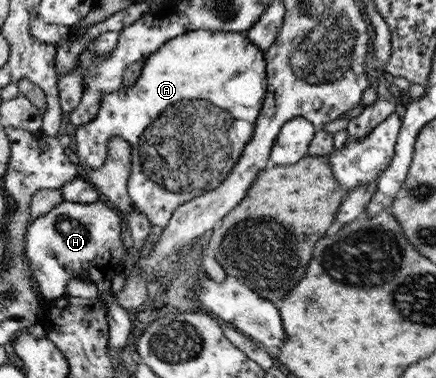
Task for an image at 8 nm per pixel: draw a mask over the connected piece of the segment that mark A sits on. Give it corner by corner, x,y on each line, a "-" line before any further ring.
197,30
169,40
159,51
144,59
135,85
105,93
96,119
75,128
73,146
77,150
79,166
99,169
107,160
107,140
115,135
123,137
131,144
133,155
127,189
133,209
145,214
151,225
164,228
181,204
215,189
223,182
253,137
255,122
267,93
264,54
242,32

